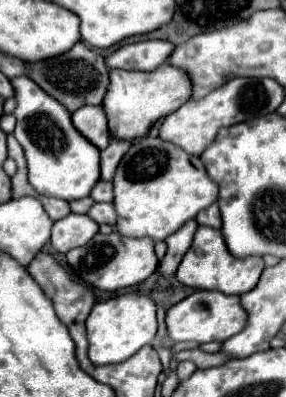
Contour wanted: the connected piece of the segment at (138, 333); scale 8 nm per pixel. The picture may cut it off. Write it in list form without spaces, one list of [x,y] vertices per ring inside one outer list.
[[[128,292],[106,302],[94,304],[88,320],[86,320],[86,334],[88,334],[88,358],[96,366],[104,364],[118,364],[128,360],[136,354],[142,346],[150,344],[158,330],[156,322],[156,304],[150,296]]]

